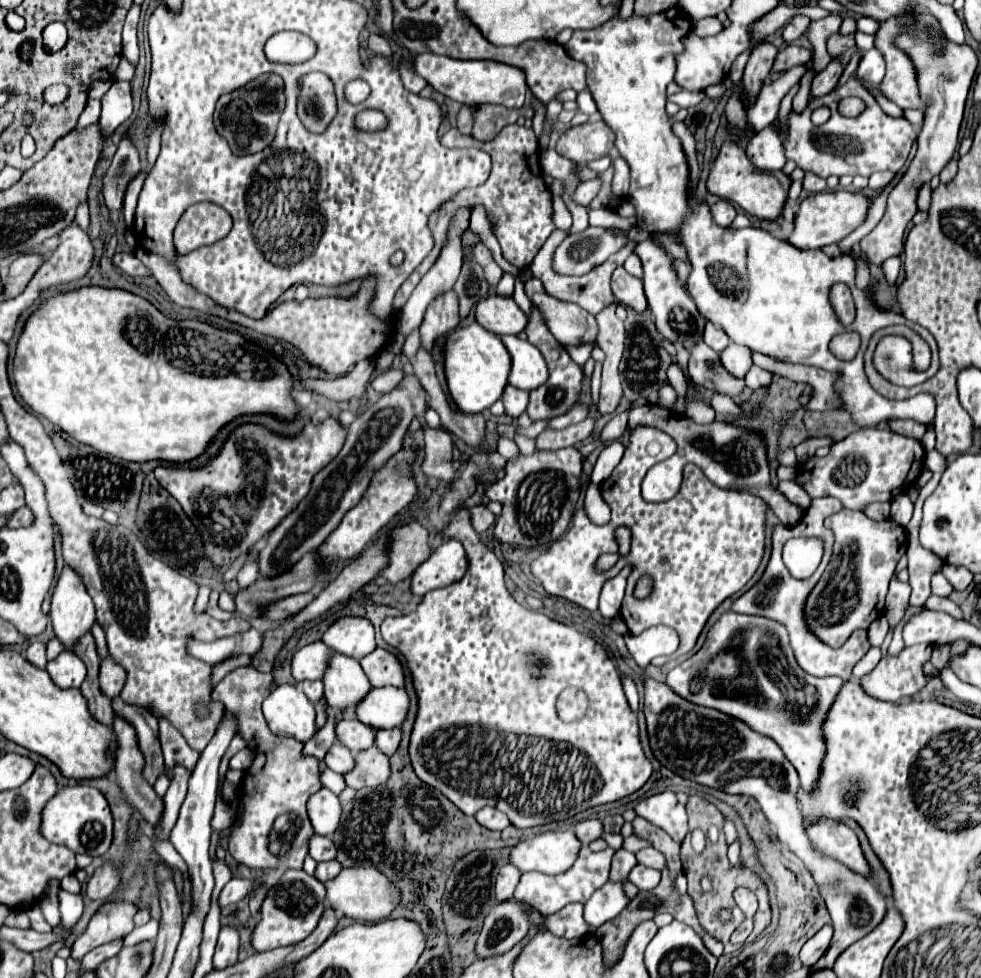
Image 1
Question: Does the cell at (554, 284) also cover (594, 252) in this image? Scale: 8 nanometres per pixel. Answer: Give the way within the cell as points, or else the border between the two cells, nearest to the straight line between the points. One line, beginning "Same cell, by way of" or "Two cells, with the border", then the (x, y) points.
Two cells, with the border (559, 246), (554, 250), (552, 266), (555, 273), (564, 276), (586, 275), (594, 268), (608, 261), (608, 258), (613, 256), (613, 253), (622, 248)

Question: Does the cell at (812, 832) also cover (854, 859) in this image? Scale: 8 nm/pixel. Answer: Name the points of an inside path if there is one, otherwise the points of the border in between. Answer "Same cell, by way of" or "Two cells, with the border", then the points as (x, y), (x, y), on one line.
Same cell, by way of (834, 847)

